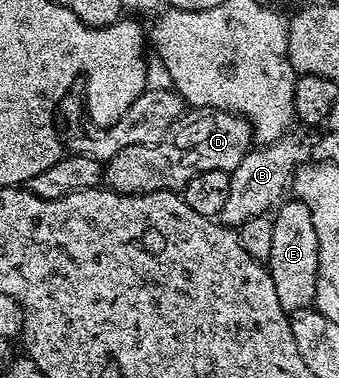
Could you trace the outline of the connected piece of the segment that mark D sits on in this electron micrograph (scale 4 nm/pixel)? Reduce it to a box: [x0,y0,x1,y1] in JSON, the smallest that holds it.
[103,107,254,195]

